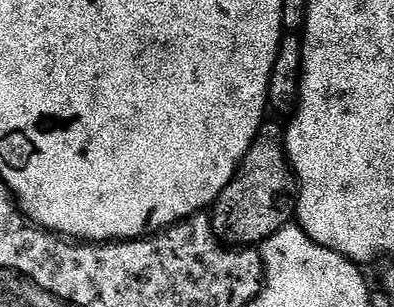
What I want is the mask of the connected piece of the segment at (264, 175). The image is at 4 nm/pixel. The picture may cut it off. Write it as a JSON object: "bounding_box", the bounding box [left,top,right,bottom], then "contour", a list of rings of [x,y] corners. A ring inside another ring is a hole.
{"bounding_box":[223,143,299,247],"contour":[[[255,143],[249,149],[237,176],[223,194],[224,200],[229,200],[232,240],[245,247],[260,246],[260,241],[268,242],[281,229],[294,224],[299,200],[299,181],[291,168],[286,150],[281,145],[261,144]]]}

